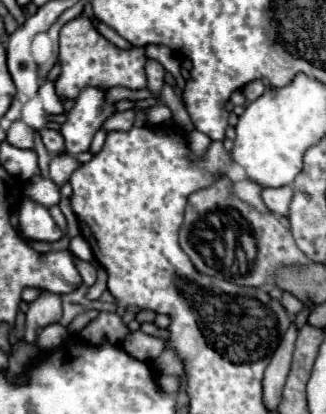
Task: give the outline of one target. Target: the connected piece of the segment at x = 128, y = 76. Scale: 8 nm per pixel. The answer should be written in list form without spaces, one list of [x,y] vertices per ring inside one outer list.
[[[76,17],[68,21],[62,31],[60,31],[60,65],[62,73],[56,81],[56,93],[58,97],[66,99],[76,99],[78,91],[86,85],[94,87],[130,87],[130,89],[140,89],[146,85],[146,73],[144,73],[144,63],[146,63],[146,53],[144,47],[130,47],[130,49],[120,49],[108,39],[104,39],[92,21],[88,17]]]

